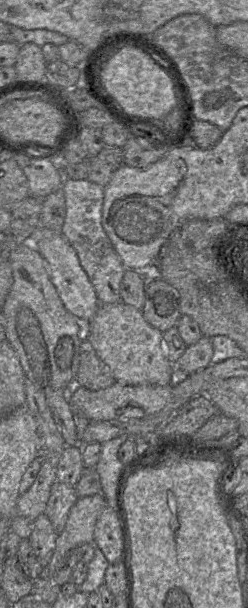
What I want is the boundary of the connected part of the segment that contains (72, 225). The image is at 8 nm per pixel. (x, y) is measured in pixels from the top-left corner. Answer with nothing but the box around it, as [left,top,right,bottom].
[62,178,126,304]

